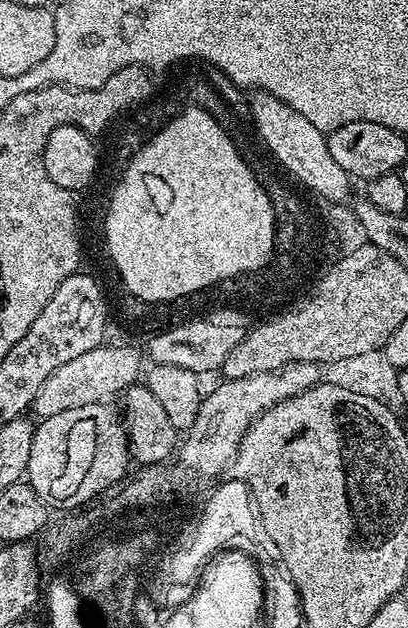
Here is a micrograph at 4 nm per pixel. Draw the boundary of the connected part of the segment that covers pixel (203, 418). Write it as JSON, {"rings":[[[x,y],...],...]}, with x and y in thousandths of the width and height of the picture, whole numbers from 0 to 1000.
{"rings":[[[716,576],[676,591],[544,607],[539,615],[522,616],[507,632],[495,635],[495,658],[480,656],[485,674],[475,689],[458,693],[466,701],[446,721],[451,739],[483,758],[507,755],[515,761],[529,760],[551,742],[556,747],[571,737],[596,694],[650,653],[664,653],[676,643],[779,613],[792,602],[792,591],[772,589],[770,581]]]}

